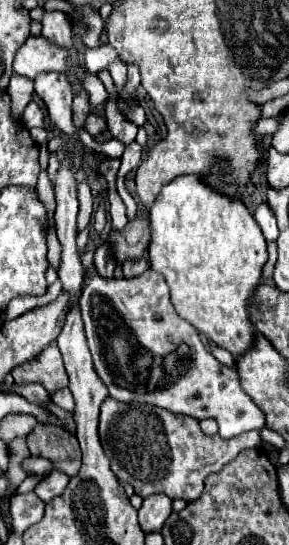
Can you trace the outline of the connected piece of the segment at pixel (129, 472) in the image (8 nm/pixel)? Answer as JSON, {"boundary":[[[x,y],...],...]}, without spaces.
{"boundary":[[[107,398],[101,404],[99,440],[111,460],[113,474],[119,480],[129,482],[141,498],[161,492],[173,500],[183,498],[187,502],[199,498],[203,480],[209,474],[219,472],[241,450],[259,448],[261,444],[259,430],[225,440],[221,436],[203,434],[195,418],[173,414],[151,404],[119,402],[115,398]]]}

